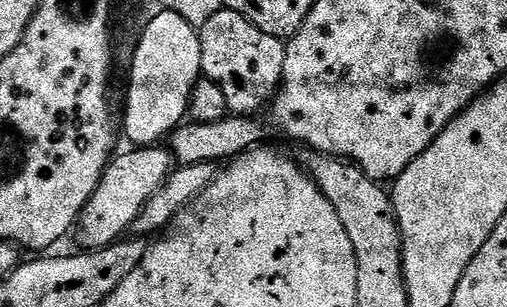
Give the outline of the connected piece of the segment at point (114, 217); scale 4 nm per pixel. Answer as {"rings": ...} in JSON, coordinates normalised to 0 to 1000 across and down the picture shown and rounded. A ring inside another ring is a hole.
{"rings":[[[252,482],[247,502],[231,498],[215,528],[205,567],[197,577],[193,612],[185,612],[178,651],[168,664],[154,713],[154,749],[160,749],[162,759],[197,762],[187,788],[191,805],[219,801],[239,769],[250,765],[272,691],[280,691],[288,651],[296,651],[296,638],[304,638],[304,625],[312,625],[312,612],[323,603],[331,570],[339,564],[343,550],[341,505],[329,485],[323,485],[325,492],[316,485],[323,482]]]}

